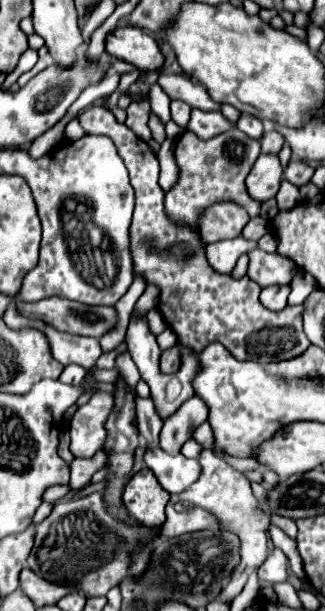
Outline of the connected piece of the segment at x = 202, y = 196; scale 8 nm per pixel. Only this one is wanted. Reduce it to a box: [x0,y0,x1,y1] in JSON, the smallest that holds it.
[164,129,260,229]

